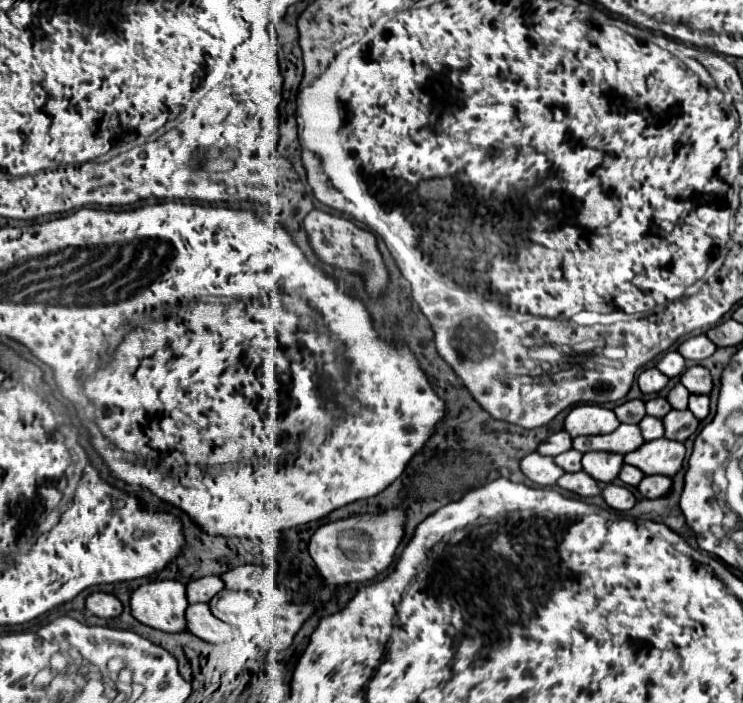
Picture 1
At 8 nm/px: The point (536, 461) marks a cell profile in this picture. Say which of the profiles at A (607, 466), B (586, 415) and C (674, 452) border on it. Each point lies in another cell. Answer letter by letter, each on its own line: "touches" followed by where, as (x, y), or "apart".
A: apart
B: apart
C: apart

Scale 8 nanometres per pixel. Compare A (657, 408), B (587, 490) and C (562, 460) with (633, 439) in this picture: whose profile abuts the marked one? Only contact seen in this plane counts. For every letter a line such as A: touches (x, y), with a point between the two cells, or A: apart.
A: apart
B: apart
C: touches (577, 451)

